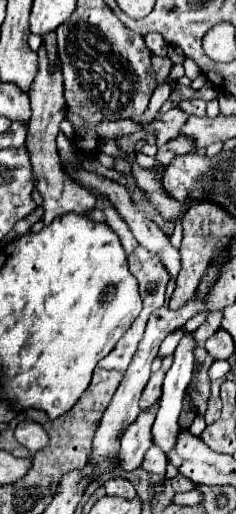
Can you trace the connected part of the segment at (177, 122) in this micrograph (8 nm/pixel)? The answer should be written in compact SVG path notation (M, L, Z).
M176 106L174 110L166 112L160 120L156 120L152 126L148 126L148 132L156 134L158 146L164 146L164 142L168 142L170 138L176 138L180 134L186 120L188 120L188 114Z

